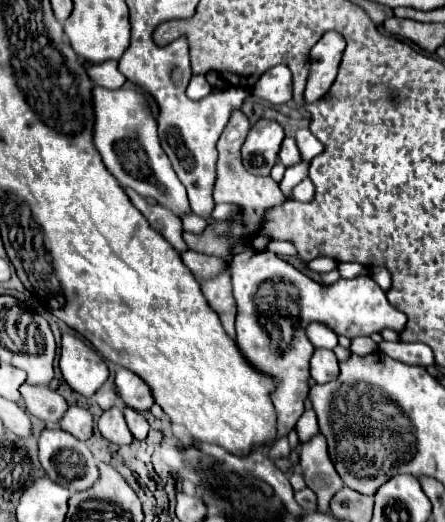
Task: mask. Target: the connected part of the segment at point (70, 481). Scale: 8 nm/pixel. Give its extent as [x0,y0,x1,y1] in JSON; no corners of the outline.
[39,428,99,492]

